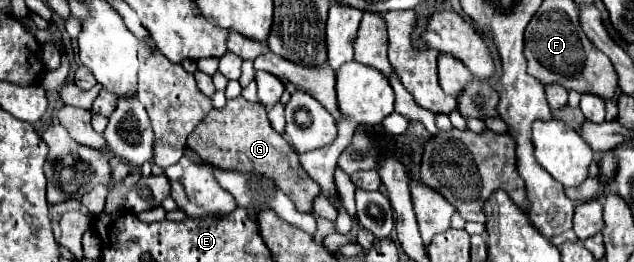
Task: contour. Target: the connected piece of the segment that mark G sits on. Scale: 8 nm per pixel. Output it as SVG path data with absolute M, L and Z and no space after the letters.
M238 97L228 101L224 109L212 109L204 123L198 123L198 127L188 135L188 147L196 151L204 163L210 163L218 169L258 173L272 179L274 185L292 199L300 213L312 213L312 203L320 195L320 185L312 181L300 167L294 147L270 127L266 109L262 105Z

